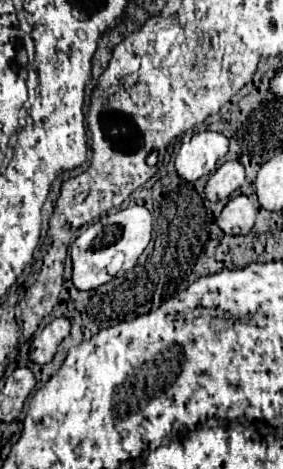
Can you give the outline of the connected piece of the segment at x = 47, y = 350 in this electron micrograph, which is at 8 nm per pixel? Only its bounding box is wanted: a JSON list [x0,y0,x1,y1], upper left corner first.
[29,318,71,364]

